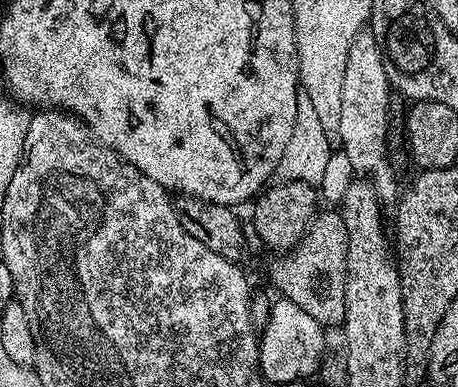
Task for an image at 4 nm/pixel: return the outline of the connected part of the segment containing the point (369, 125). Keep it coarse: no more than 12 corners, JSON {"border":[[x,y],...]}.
{"border":[[358,34],[342,78],[340,149],[384,203],[388,96],[378,39]]}

